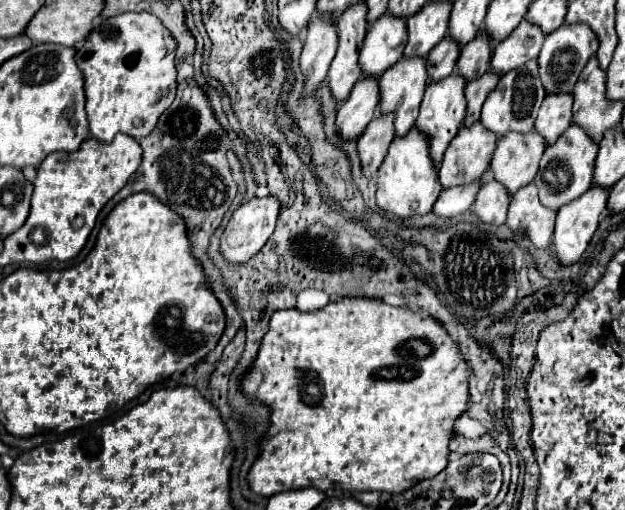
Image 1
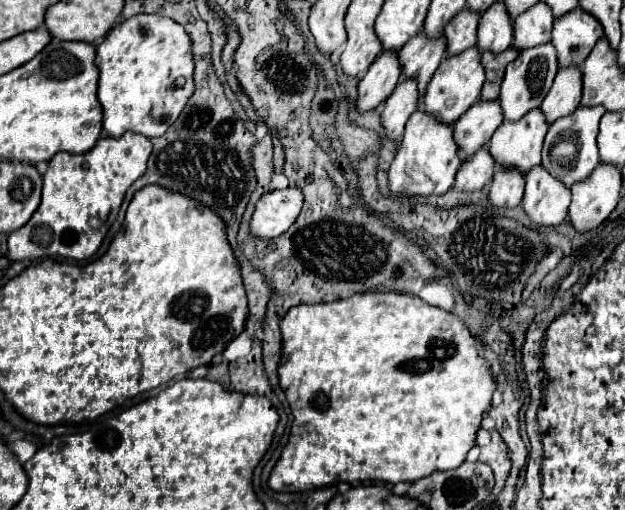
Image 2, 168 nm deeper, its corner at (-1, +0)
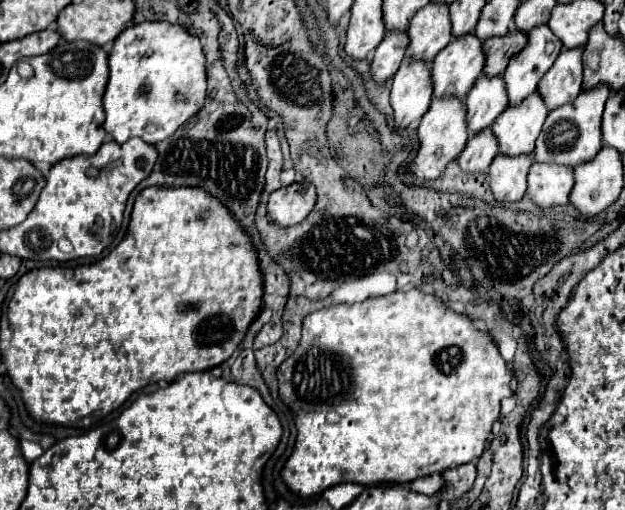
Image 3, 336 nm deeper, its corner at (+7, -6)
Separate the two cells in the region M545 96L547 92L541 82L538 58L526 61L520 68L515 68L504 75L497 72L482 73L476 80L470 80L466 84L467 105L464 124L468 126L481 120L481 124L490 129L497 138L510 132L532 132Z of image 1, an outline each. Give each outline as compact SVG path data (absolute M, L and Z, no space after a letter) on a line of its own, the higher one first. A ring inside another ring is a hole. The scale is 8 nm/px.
M538 58L526 61L523 65L520 65L520 68L515 68L512 72L500 75L496 89L489 93L487 100L482 105L481 124L486 129L490 129L490 132L497 138L510 132L532 132L545 96L547 96L547 92L545 92L541 82Z
M486 72L470 80L465 87L465 97L467 101L466 116L464 124L466 126L480 120L482 105L487 100L489 93L496 89L500 75L497 72Z

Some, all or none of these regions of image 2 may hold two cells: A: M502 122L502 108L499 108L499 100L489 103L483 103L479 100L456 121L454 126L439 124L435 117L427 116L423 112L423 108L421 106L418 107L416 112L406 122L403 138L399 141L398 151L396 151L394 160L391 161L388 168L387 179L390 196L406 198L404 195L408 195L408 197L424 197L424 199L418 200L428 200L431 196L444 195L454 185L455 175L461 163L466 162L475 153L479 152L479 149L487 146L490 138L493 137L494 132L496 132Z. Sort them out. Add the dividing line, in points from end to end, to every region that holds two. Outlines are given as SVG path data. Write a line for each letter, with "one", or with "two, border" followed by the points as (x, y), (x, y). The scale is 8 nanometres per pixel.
A: two, border (453, 126), (452, 137), (462, 162)

